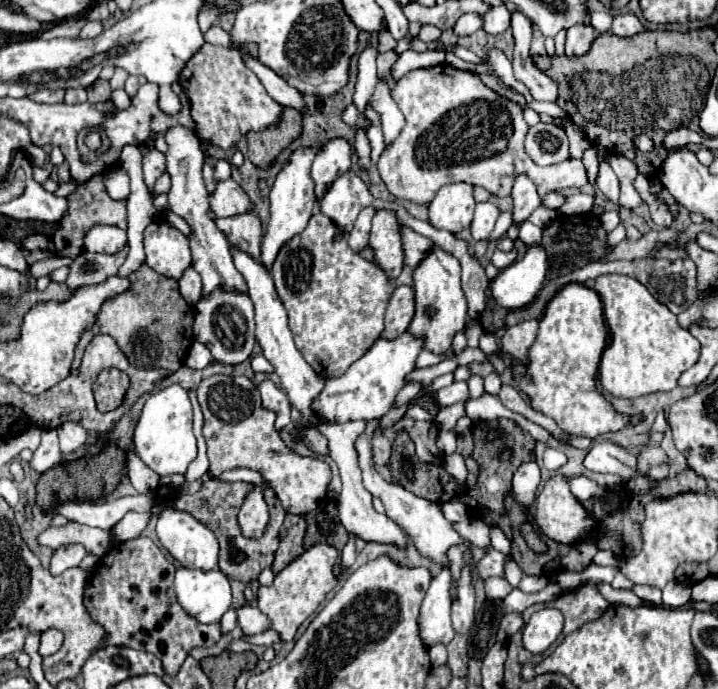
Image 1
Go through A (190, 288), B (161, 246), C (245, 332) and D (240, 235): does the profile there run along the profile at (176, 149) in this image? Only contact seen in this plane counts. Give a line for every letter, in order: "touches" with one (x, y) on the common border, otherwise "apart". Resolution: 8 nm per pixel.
A: touches (200, 279)
B: touches (190, 250)
C: touches (225, 289)
D: touches (222, 232)

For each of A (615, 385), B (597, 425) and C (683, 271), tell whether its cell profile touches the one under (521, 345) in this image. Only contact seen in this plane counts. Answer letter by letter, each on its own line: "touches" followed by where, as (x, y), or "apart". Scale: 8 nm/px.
A: apart
B: touches (531, 345)
C: touches (521, 321)

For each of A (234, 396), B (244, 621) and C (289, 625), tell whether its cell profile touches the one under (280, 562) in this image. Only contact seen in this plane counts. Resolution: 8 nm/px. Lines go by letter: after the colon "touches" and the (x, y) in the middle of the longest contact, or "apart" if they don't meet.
A: touches (295, 513)
B: apart
C: touches (289, 563)

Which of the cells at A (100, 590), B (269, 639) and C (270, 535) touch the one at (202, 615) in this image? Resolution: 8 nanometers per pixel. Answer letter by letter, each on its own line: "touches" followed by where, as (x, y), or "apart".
A: touches (183, 608)
B: apart
C: touches (223, 573)

